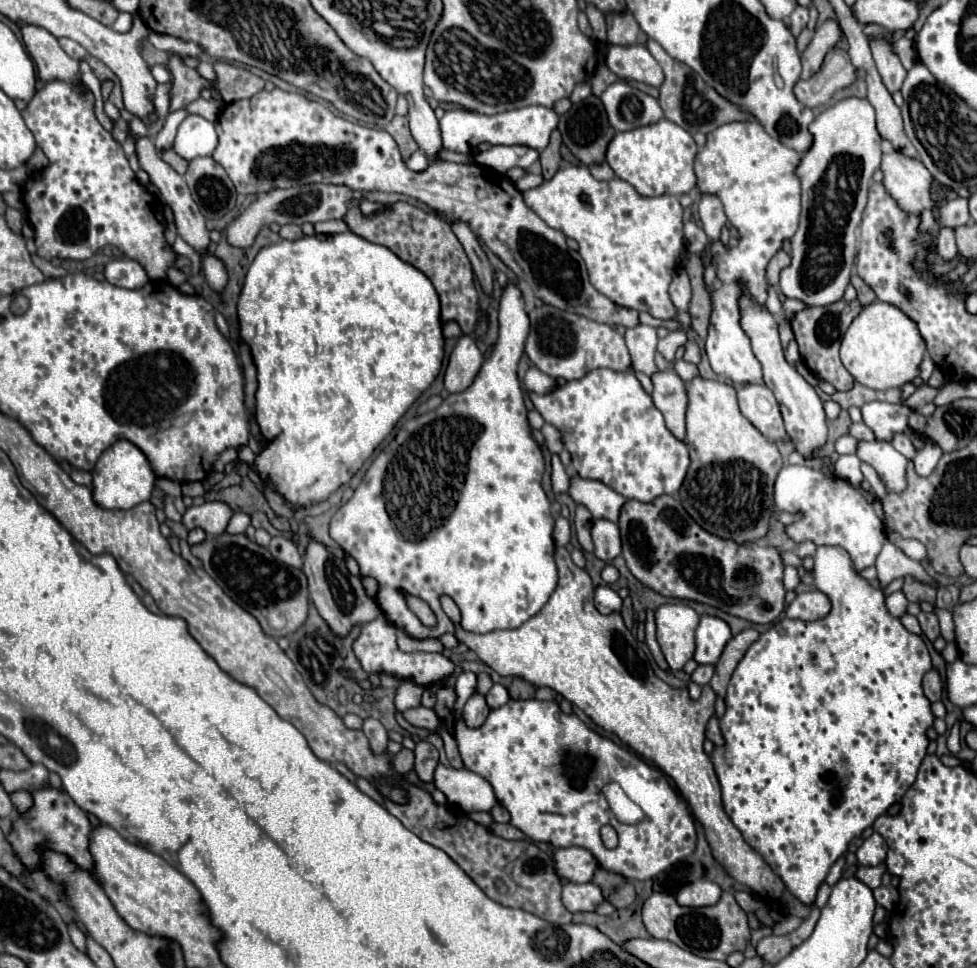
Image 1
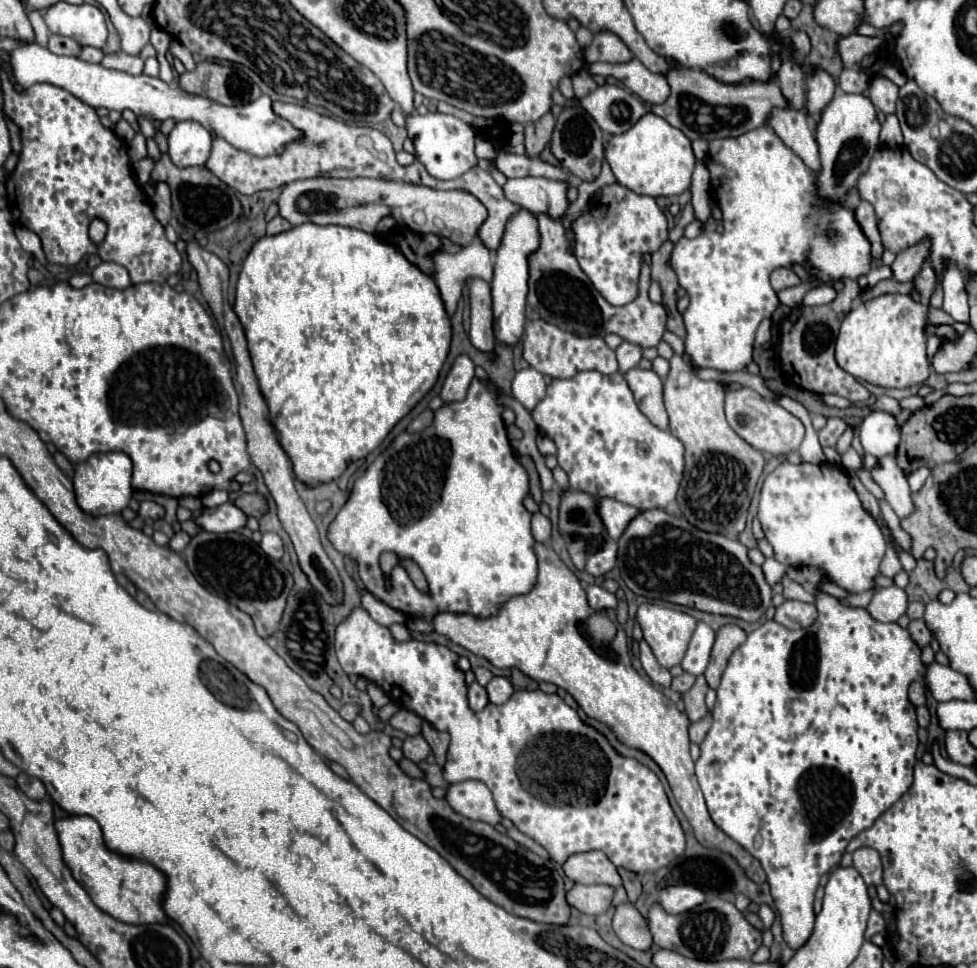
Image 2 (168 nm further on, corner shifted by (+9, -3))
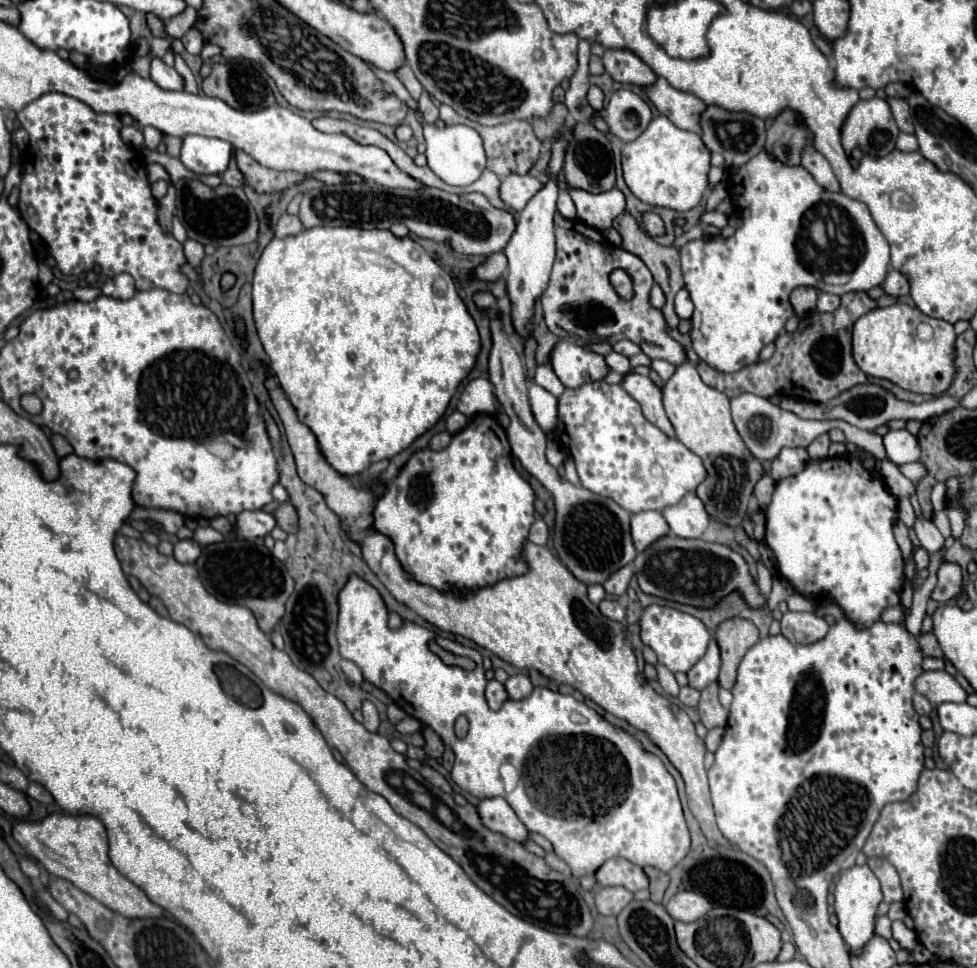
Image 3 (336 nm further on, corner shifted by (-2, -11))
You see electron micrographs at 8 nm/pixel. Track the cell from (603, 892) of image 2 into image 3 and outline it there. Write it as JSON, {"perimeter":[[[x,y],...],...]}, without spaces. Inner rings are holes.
{"perimeter":[[[600,887],[596,889],[596,909],[600,915],[618,915],[632,901],[632,893],[624,887]]]}

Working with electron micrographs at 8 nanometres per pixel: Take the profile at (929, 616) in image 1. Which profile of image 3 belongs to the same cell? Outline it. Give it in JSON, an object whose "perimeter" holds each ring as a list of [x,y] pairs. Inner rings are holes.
{"perimeter":[[[922,633],[918,637],[918,643],[920,643],[924,655],[928,655],[928,657],[942,657],[942,649],[940,649],[940,643],[938,643],[934,633]]]}

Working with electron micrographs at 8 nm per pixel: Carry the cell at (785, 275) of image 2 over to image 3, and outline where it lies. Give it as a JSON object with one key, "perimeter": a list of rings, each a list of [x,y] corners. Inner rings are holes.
{"perimeter":[[[796,287],[790,295],[790,303],[796,315],[806,315],[816,309],[816,289],[814,287]]]}

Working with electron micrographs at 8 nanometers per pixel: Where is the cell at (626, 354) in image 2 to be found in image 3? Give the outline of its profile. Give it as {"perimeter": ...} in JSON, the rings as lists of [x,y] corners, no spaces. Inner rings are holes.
{"perimeter":[[[608,353],[606,355],[606,365],[612,369],[612,371],[618,371],[618,373],[628,373],[630,371],[630,361],[628,357],[620,355],[620,353]]]}

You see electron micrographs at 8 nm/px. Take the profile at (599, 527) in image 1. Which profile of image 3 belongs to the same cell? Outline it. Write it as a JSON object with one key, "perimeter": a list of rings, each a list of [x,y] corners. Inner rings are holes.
{"perimeter":[[[628,565],[628,567],[622,567],[620,571],[612,573],[612,575],[602,583],[602,587],[606,589],[606,593],[622,597],[622,595],[626,593],[626,589],[628,589],[628,581],[630,581],[630,577],[632,577],[632,567]]]}

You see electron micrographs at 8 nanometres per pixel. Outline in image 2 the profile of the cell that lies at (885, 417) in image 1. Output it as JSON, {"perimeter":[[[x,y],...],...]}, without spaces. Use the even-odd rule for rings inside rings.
{"perimeter":[[[873,411],[863,419],[859,427],[859,439],[863,449],[875,457],[895,455],[901,439],[899,425],[893,415],[885,411]]]}

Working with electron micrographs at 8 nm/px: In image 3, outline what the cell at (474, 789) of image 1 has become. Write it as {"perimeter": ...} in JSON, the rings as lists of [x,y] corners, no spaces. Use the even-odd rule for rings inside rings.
{"perimeter":[[[502,797],[482,799],[476,805],[476,811],[478,811],[482,823],[490,831],[502,833],[502,835],[506,835],[508,839],[514,839],[514,841],[522,841],[522,843],[526,841],[528,831],[526,831],[524,823],[516,817],[512,807],[506,803],[506,799],[502,799]]]}

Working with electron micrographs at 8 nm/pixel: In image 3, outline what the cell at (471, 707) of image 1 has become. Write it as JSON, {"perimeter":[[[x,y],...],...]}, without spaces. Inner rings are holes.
{"perimeter":[[[494,679],[488,681],[488,687],[486,687],[486,701],[488,701],[488,707],[490,707],[492,711],[498,711],[506,699],[508,699],[508,695],[506,695],[504,685],[498,683],[498,681],[494,681]]]}

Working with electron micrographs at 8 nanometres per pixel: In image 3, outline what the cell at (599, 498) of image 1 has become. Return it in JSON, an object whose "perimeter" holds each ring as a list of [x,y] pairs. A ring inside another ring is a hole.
{"perimeter":[[[640,511],[632,515],[632,527],[630,527],[630,535],[634,541],[636,551],[644,551],[650,543],[654,543],[656,539],[668,535],[668,523],[664,521],[664,517],[658,511]]]}

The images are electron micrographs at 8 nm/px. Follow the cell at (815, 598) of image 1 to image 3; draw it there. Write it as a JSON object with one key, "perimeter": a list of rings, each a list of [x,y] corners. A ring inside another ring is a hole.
{"perimeter":[[[784,613],[782,621],[782,635],[792,643],[814,643],[822,639],[828,631],[828,623],[818,617],[816,613]]]}

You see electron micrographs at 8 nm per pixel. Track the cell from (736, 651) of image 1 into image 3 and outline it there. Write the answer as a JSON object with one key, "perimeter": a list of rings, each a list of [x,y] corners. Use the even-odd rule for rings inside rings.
{"perimeter":[[[730,619],[718,627],[716,639],[722,653],[722,669],[720,669],[718,683],[720,687],[730,691],[736,683],[736,669],[742,657],[752,645],[758,643],[760,635],[754,623],[744,621],[744,619]]]}

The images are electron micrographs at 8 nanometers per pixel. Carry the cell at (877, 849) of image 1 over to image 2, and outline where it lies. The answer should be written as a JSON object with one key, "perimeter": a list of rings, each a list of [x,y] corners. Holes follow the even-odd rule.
{"perimeter":[[[861,847],[853,853],[853,867],[863,875],[867,885],[881,885],[883,883],[883,869],[881,869],[881,857],[875,849]]]}

